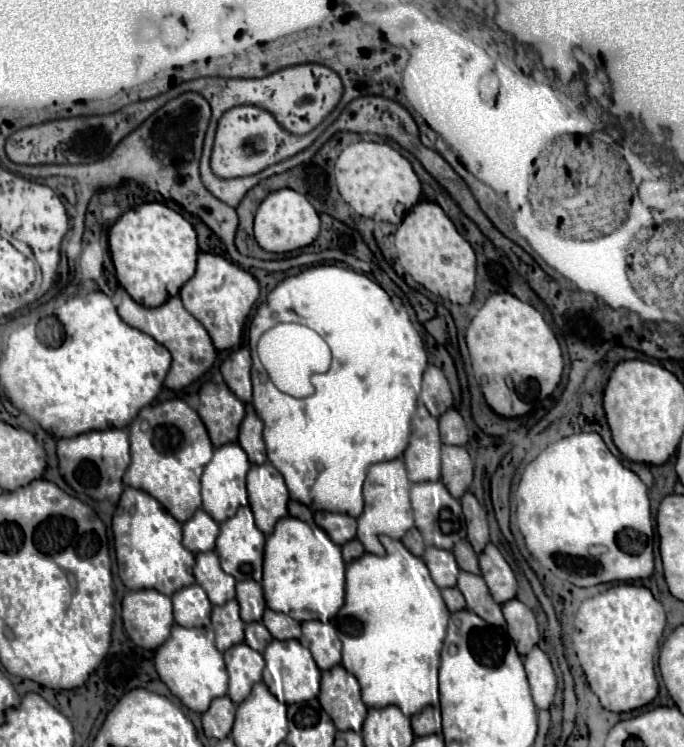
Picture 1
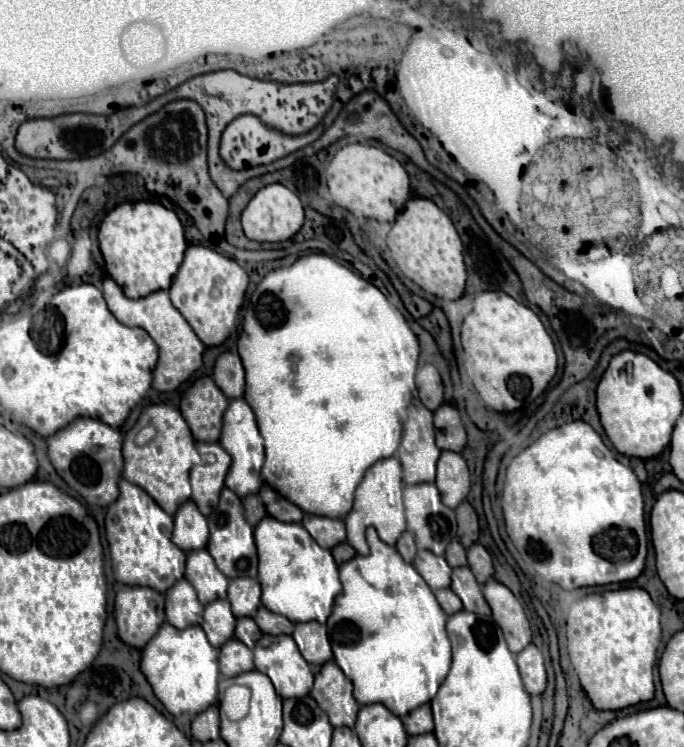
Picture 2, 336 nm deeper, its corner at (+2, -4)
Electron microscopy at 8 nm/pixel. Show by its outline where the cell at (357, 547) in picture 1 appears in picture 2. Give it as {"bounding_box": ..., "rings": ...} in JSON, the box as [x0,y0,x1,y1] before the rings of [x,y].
{"bounding_box":[332,542,356,564],"rings":[[[342,542],[342,544],[338,544],[338,546],[334,546],[334,548],[332,548],[332,556],[334,556],[336,564],[342,564],[342,562],[346,562],[346,560],[354,558],[354,556],[356,556],[356,552],[354,552],[354,548],[350,548],[350,544]]]}

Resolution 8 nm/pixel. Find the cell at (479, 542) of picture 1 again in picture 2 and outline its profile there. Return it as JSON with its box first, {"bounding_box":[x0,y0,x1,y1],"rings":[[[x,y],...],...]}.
{"bounding_box":[456,502,478,548],"rings":[[[462,502],[456,508],[458,516],[458,536],[464,548],[470,548],[478,540],[478,516],[468,502]]]}

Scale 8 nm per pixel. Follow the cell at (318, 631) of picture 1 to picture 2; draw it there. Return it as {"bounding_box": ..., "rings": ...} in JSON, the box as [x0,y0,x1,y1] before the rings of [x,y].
{"bounding_box":[292,622,332,664],"rings":[[[310,622],[310,624],[296,624],[296,630],[292,634],[296,640],[300,654],[310,664],[324,664],[332,660],[332,648],[328,640],[328,630],[324,624]]]}

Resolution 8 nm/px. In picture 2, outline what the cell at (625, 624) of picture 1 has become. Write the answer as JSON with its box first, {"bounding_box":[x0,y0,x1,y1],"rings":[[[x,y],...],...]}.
{"bounding_box":[568,588,661,710],"rings":[[[620,588],[588,594],[570,606],[568,614],[570,662],[598,710],[622,710],[654,698],[654,669],[661,642],[660,608],[642,588]]]}

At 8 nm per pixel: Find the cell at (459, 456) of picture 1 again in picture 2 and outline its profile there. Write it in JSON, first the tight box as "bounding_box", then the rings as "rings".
{"bounding_box":[436,452,470,508],"rings":[[[442,452],[438,460],[436,488],[442,496],[442,502],[448,508],[456,508],[466,500],[470,490],[470,472],[466,460],[458,452]]]}

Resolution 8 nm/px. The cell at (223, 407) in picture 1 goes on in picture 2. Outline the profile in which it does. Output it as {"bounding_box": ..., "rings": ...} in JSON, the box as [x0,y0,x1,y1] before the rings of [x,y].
{"bounding_box":[180,376,228,442],"rings":[[[208,376],[198,378],[180,400],[180,412],[196,442],[218,442],[226,408],[228,398]]]}

